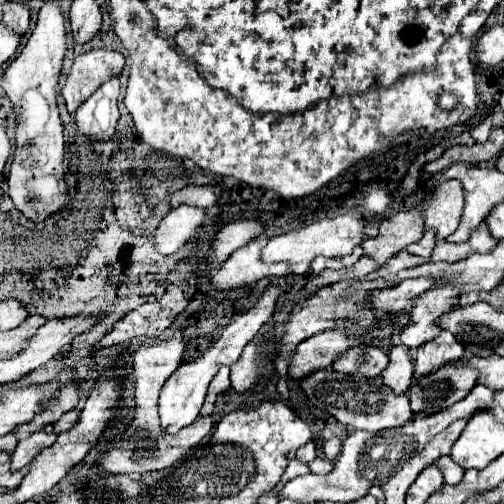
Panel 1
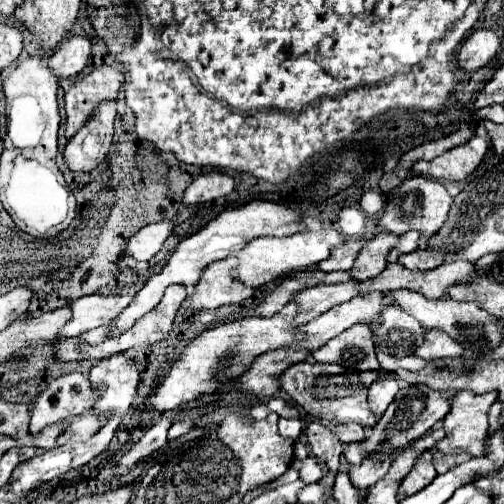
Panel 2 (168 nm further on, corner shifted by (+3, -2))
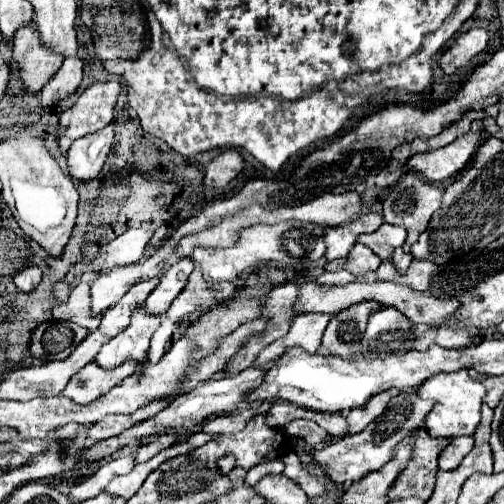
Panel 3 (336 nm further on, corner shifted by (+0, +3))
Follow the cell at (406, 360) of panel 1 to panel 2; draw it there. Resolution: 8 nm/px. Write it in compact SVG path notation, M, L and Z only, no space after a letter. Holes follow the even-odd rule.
M385 373L377 383L373 383L369 387L369 407L371 411L381 417L387 409L387 405L393 401L393 397L399 391L399 381L397 375L393 373Z

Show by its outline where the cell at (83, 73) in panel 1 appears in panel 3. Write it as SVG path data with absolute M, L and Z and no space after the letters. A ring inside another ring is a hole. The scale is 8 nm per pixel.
M116 80L94 82L88 86L76 104L60 114L58 126L58 144L66 152L76 138L82 138L90 132L98 132L114 120L114 106L122 92L122 84Z

